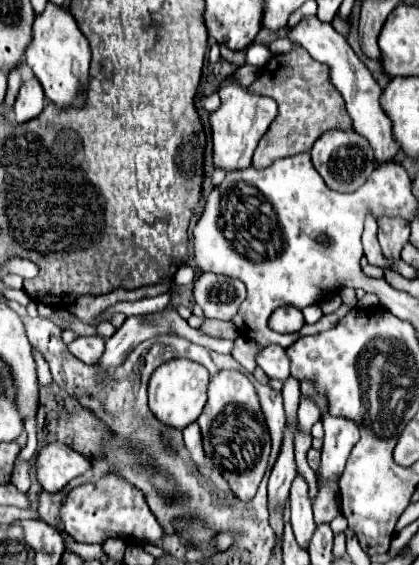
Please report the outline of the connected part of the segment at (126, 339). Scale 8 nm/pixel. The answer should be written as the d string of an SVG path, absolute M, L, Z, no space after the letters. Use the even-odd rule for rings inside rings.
M166 308L166 310L160 310L160 312L154 312L154 314L144 314L144 316L128 316L126 322L116 330L116 334L112 338L106 340L106 350L104 350L104 356L100 358L100 366L110 372L110 368L116 368L120 366L126 356L136 348L136 344L148 340L148 338L154 338L154 336L162 336L162 334L176 334L180 338L186 338L190 342L196 342L208 350L214 350L214 352L220 352L220 354L230 354L232 348L234 348L234 342L230 340L218 340L218 338L212 338L200 330L194 330L186 324L186 320L174 310L174 308Z

